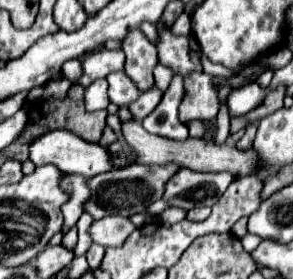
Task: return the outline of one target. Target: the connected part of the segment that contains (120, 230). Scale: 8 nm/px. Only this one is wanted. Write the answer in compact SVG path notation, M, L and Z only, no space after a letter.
M102 218L92 222L90 226L90 238L94 244L102 246L122 246L126 238L136 230L136 226L130 222L130 218Z

